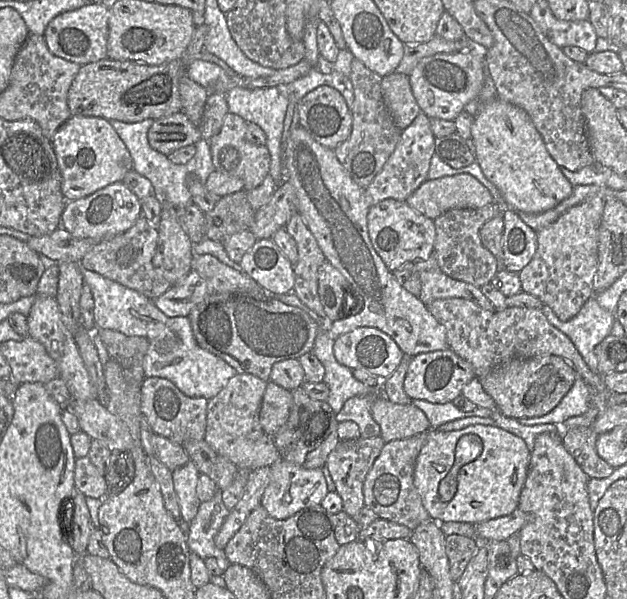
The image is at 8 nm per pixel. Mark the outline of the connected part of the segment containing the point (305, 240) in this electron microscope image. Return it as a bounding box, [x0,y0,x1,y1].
[285,212,327,316]

